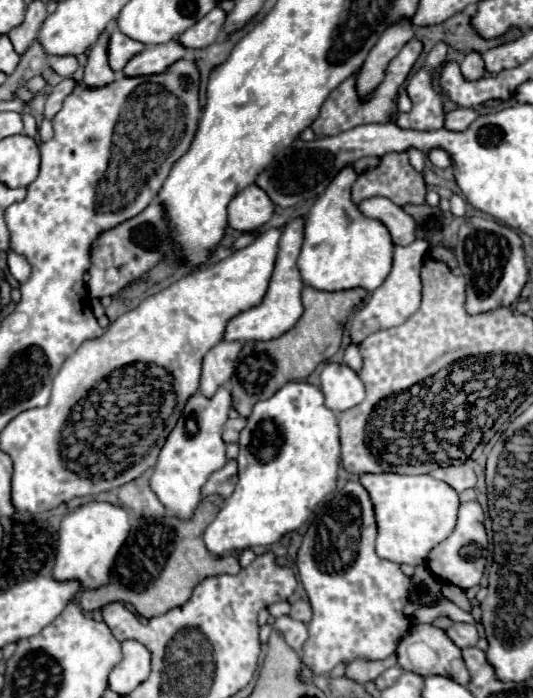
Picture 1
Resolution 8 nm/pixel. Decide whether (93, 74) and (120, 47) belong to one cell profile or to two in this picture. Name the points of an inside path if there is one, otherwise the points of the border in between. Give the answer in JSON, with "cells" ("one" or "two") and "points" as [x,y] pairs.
{"cells":"two","points":[[110,31],[111,40],[108,45],[108,63],[110,64],[110,67],[119,74]]}

